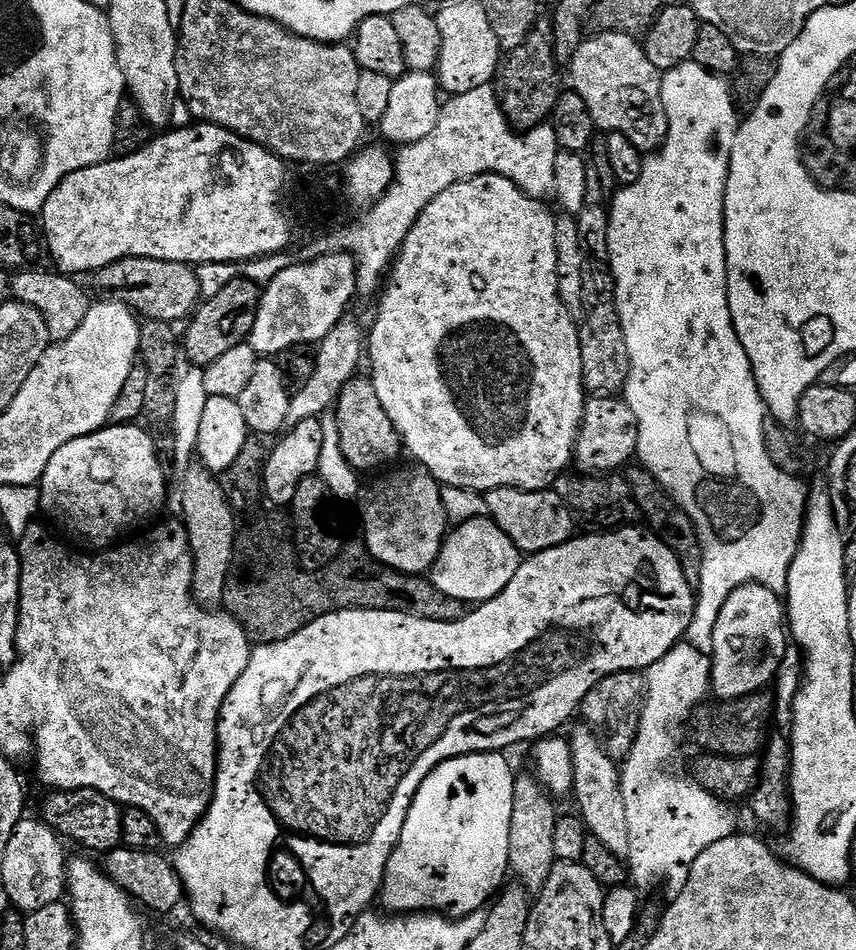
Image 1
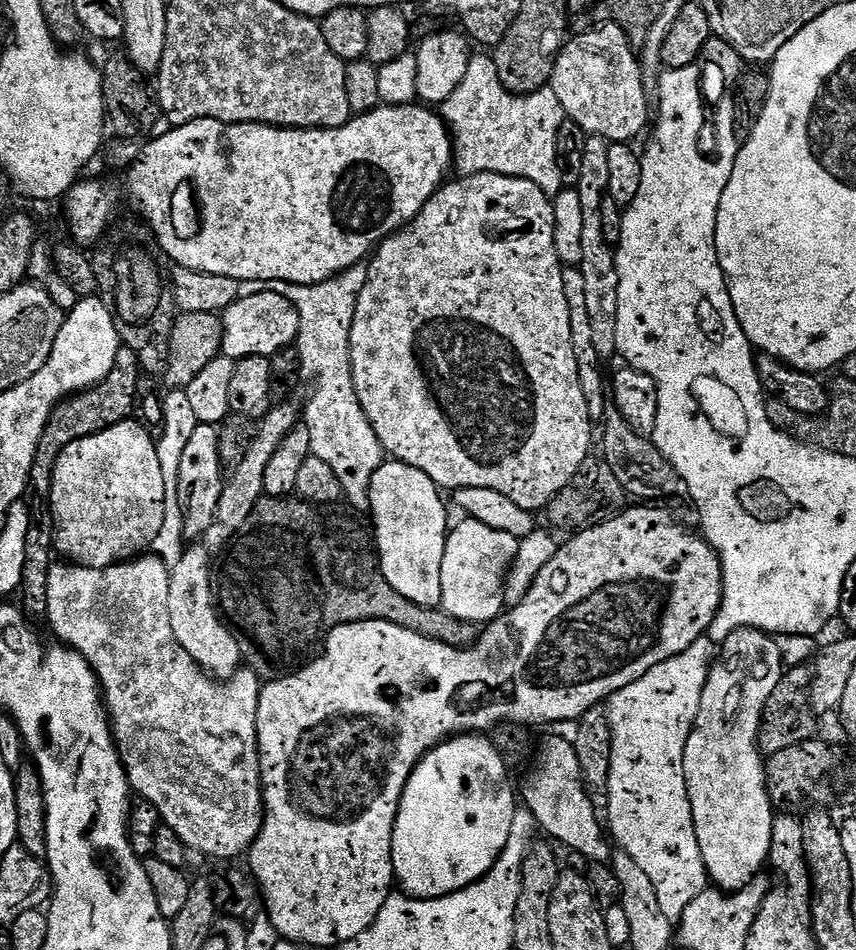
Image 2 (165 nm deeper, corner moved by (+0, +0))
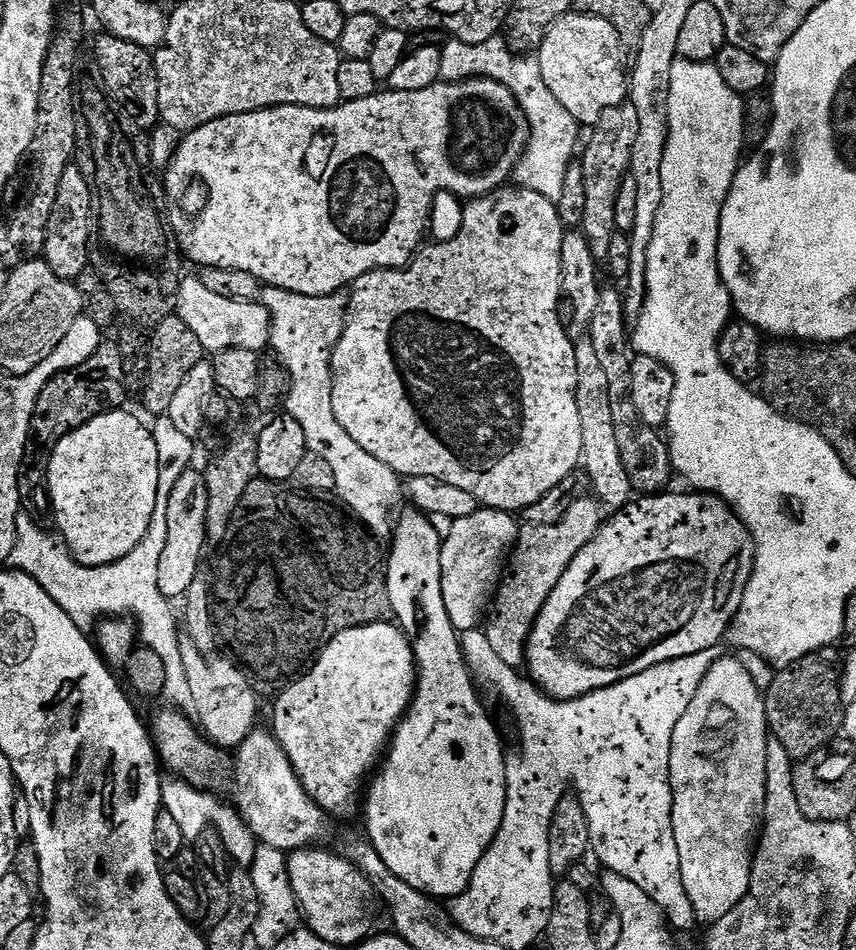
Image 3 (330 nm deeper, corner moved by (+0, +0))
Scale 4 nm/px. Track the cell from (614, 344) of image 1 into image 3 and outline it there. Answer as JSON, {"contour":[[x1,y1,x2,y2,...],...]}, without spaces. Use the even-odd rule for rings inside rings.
{"contour":[[623,104,616,108,607,108,597,117,595,130,580,156,583,166,584,187,586,191,586,209,580,230,590,242,591,254,598,262,607,261,610,254,612,236,616,233,615,203,622,182,630,172,630,158,633,154,635,139,638,138,639,123,637,108]]}

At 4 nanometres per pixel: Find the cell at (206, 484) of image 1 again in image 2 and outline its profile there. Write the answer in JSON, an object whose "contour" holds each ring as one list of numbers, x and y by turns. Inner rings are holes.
{"contour":[[188,546,179,553,180,561,171,565,170,578,170,627,174,629,174,638,198,662,209,676,223,682,241,667,242,657,234,634,224,623,219,611,218,601,214,595,214,568,210,555,203,546]]}

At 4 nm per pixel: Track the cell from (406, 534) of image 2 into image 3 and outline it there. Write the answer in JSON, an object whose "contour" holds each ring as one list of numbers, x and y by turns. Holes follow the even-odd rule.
{"contour":[[411,511,397,519,390,541,388,589,395,623,412,635,410,643,412,655,416,658,417,689,412,705,396,725,378,771,367,785,362,812,364,808,364,820,368,823,367,839,372,841,374,850,378,850,382,862,386,862,402,882,414,886,414,890,429,898,451,898,468,889,478,862,482,862,502,826,502,814,506,810,506,747,472,685,474,677,464,660,460,636,450,622,450,614,446,614,440,565,442,538,425,513]]}

